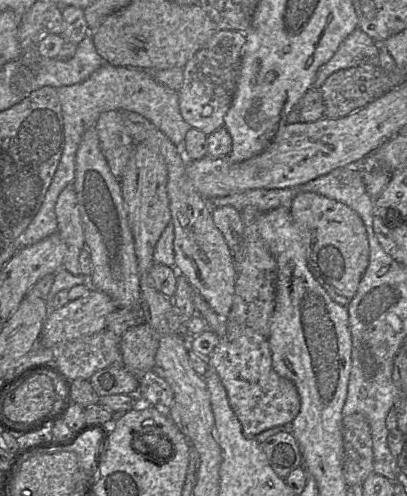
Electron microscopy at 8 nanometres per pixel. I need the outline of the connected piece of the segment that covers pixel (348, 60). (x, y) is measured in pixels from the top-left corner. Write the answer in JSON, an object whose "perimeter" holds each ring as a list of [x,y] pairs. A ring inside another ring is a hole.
{"perimeter":[[[356,28],[340,44],[333,57],[318,71],[312,88],[320,89],[334,72],[361,65],[379,66],[381,46],[360,28]]]}

